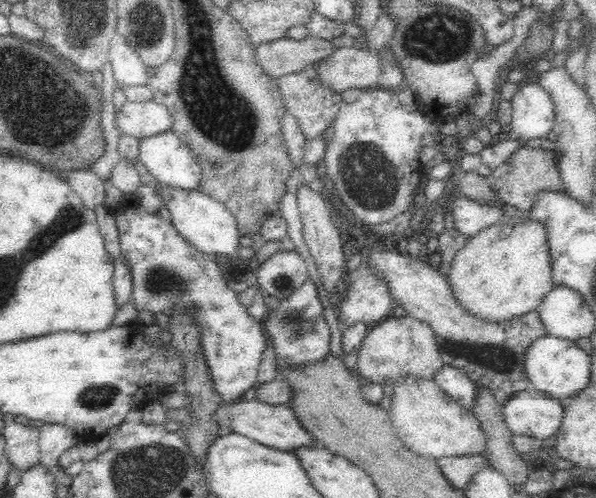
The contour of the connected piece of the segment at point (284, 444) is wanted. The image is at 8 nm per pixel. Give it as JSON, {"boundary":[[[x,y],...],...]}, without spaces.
{"boundary":[[[253,399],[239,405],[222,405],[216,417],[223,428],[229,428],[235,434],[251,438],[255,442],[265,444],[279,451],[299,451],[300,449],[320,448],[321,443],[303,426],[295,410],[289,405],[275,405]]]}

